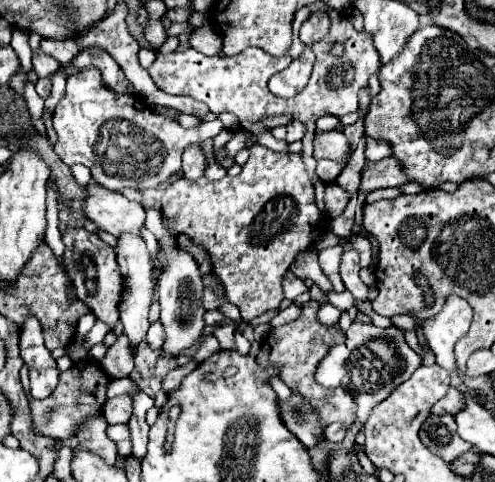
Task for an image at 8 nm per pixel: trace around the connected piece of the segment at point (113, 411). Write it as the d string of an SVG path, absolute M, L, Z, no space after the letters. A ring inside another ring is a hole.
M130 394L110 398L104 404L104 416L106 416L108 424L126 424L132 416L132 398L130 398Z

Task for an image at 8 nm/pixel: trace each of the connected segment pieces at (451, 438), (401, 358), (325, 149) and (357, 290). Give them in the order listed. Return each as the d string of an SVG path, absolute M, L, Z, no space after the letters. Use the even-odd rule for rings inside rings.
M430 414L420 428L420 440L424 446L428 446L432 454L440 456L448 464L472 448L472 444L464 442L456 432L456 422L452 414Z
M352 322L346 332L346 340L332 346L332 350L328 350L328 354L320 360L316 368L316 382L324 388L346 388L358 406L356 422L364 424L372 408L392 394L396 386L406 382L406 378L420 366L422 356L406 344L404 330L396 326L376 328L372 322ZM360 328L364 330L360 332Z
M328 130L328 132L318 132L314 136L314 158L332 158L336 162L348 160L348 150L350 144L346 136L340 130Z
M344 250L342 254L342 262L340 262L340 276L342 282L346 286L346 290L350 290L354 294L356 300L366 300L366 284L360 280L358 276L360 272L360 264L358 264L358 252L356 250Z

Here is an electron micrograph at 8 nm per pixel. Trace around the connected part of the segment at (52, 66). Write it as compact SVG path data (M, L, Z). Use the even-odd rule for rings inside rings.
M42 50L34 52L32 64L34 64L34 70L36 70L38 78L50 78L50 76L54 76L54 74L60 70L60 62L58 62L56 58L48 56L48 54L42 52Z

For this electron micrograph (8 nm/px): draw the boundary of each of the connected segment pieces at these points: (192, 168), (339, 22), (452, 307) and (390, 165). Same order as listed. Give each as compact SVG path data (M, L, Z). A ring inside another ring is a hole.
M190 146L186 148L184 156L182 156L182 172L184 178L188 180L198 180L206 170L206 158L200 150L200 146Z
M316 2L312 6L304 6L296 12L294 18L294 36L292 36L292 46L288 54L276 58L270 56L264 50L250 46L244 48L236 56L204 56L196 52L194 48L188 48L184 52L172 52L172 54L158 54L156 62L150 66L150 76L156 82L156 86L168 94L182 94L182 96L192 96L194 100L204 102L210 112L232 112L238 116L240 126L248 130L250 134L260 134L262 130L272 130L274 126L288 124L290 120L306 122L308 118L320 118L324 114L334 114L334 116L344 116L348 112L356 112L358 108L358 90L368 86L370 74L380 72L380 54L376 52L372 34L366 30L358 32L352 22L348 20L346 14L324 6L322 2ZM326 10L330 16L330 32L324 36L320 42L312 44L312 50L316 54L316 62L310 74L308 86L296 94L294 98L280 98L268 90L268 80L272 74L284 70L298 54L306 48L304 42L298 38L300 26L308 20L310 14ZM342 42L344 44L344 54L342 56L332 56L330 54L330 44Z
M454 294L446 298L442 310L434 318L428 318L428 322L422 320L424 336L436 356L436 362L444 370L450 372L452 386L460 388L460 392L464 392L466 396L470 396L472 392L466 390L460 382L456 360L452 356L452 346L470 328L470 322L472 322L472 308L468 306L468 302L464 298L454 296Z
M388 156L388 158L382 158L378 162L370 162L362 170L360 198L366 198L366 194L376 190L376 188L400 186L404 182L408 182L408 178L404 178L404 174L400 170L400 162L396 162L396 158Z

